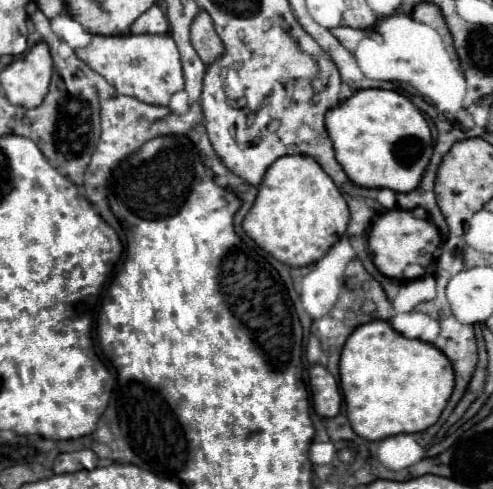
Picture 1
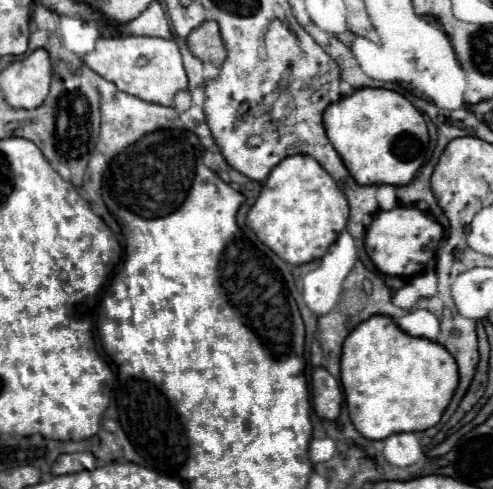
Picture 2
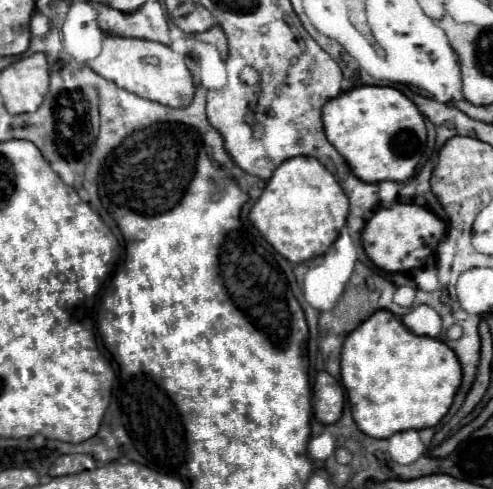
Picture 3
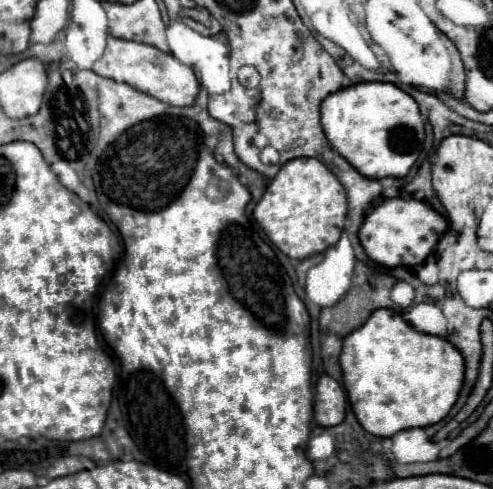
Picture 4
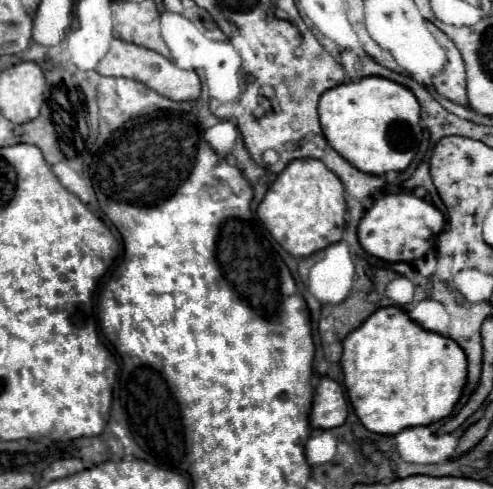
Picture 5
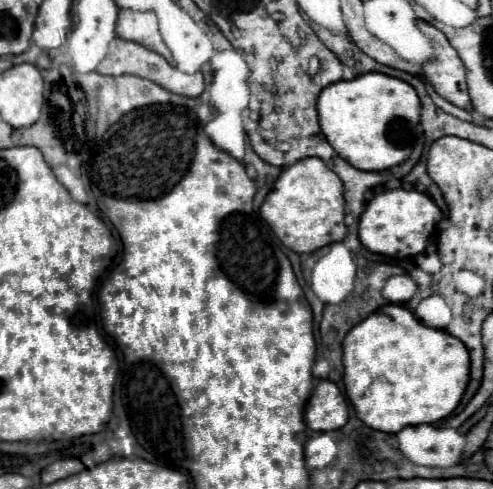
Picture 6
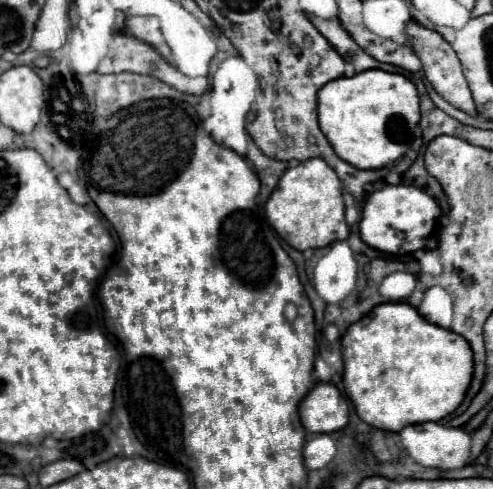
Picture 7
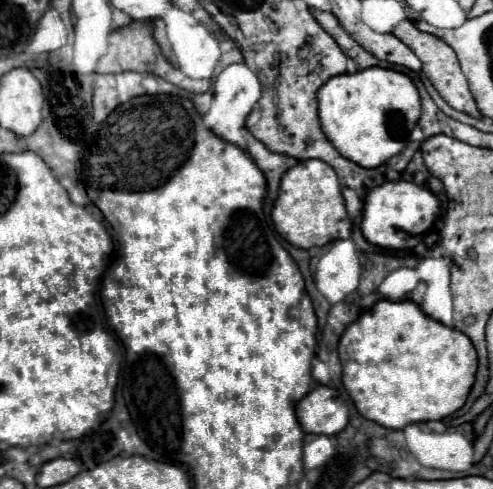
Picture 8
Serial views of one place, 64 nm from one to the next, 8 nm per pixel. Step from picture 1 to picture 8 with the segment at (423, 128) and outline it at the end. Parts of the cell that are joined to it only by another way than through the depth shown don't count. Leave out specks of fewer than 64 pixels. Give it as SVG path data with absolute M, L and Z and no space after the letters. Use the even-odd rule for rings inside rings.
M374 66L356 74L334 76L316 96L322 132L344 158L362 168L378 168L400 154L420 118L420 96L414 82L406 74L388 68Z

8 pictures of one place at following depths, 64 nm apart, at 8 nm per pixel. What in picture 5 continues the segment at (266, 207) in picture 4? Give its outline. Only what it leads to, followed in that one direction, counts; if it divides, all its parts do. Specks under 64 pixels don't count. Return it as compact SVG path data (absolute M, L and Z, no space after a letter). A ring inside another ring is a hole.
M294 160L276 176L256 214L260 222L268 228L272 238L290 256L304 258L318 250L324 250L328 244L334 244L342 238L346 214L344 186L340 178L320 160Z

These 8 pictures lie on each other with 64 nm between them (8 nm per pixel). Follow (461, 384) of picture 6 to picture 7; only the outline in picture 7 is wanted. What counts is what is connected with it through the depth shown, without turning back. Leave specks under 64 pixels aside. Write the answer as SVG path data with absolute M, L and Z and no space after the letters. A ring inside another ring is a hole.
M398 302L380 304L368 316L354 322L342 336L342 354L344 390L352 400L356 414L366 424L388 432L400 432L408 424L438 422L452 414L462 404L474 370L470 344L460 334L430 324L414 306Z

